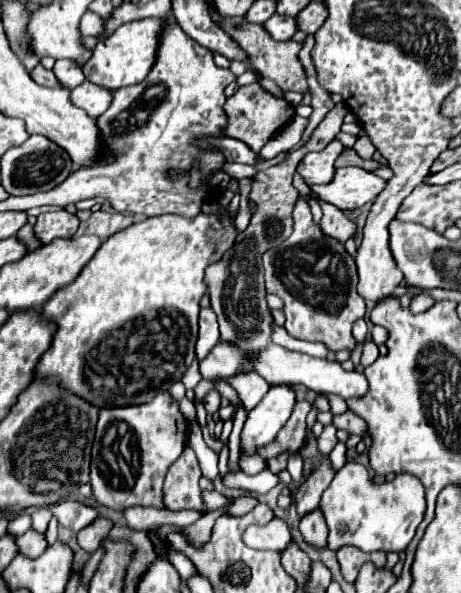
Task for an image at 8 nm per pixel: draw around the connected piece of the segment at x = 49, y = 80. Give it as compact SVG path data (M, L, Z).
M37 65L37 67L33 69L31 77L33 77L39 85L43 85L43 87L61 87L61 89L63 89L63 85L61 85L61 81L57 81L55 73L49 71L49 69L45 69L43 65Z

